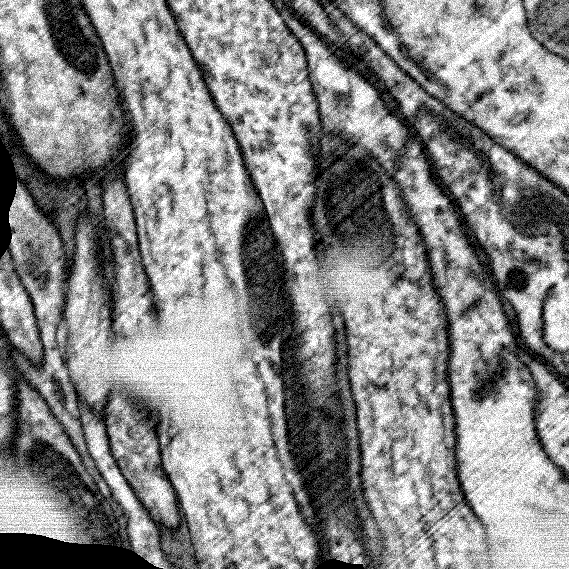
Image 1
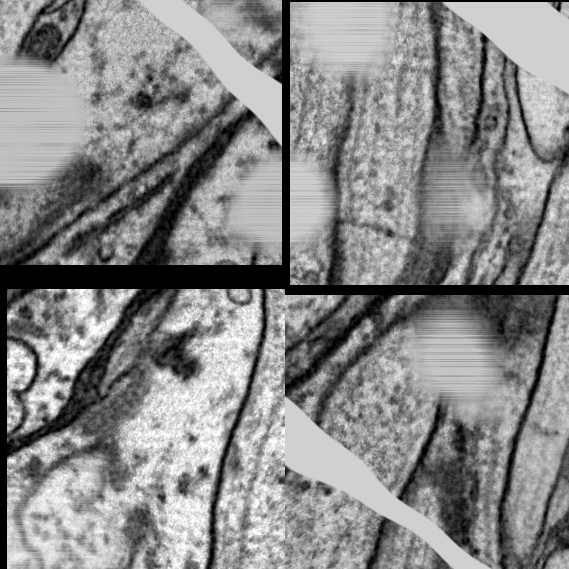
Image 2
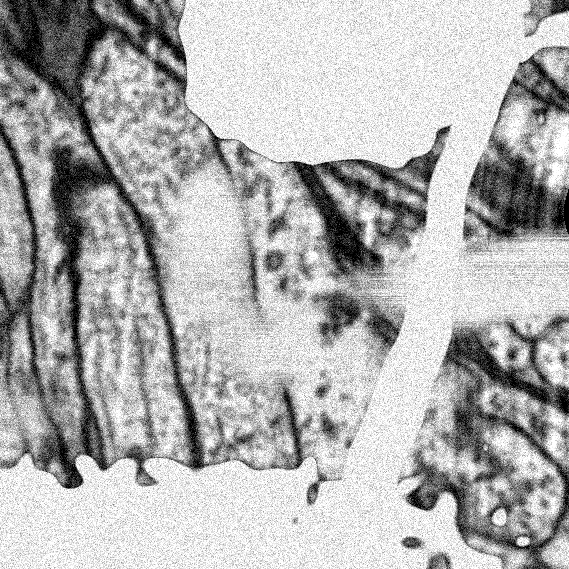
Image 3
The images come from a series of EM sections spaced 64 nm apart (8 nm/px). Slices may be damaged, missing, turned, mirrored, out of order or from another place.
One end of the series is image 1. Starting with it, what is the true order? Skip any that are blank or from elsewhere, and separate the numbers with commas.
1, 3, 2

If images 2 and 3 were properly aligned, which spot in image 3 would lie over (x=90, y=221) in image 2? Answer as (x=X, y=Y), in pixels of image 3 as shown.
(x=403, y=199)

